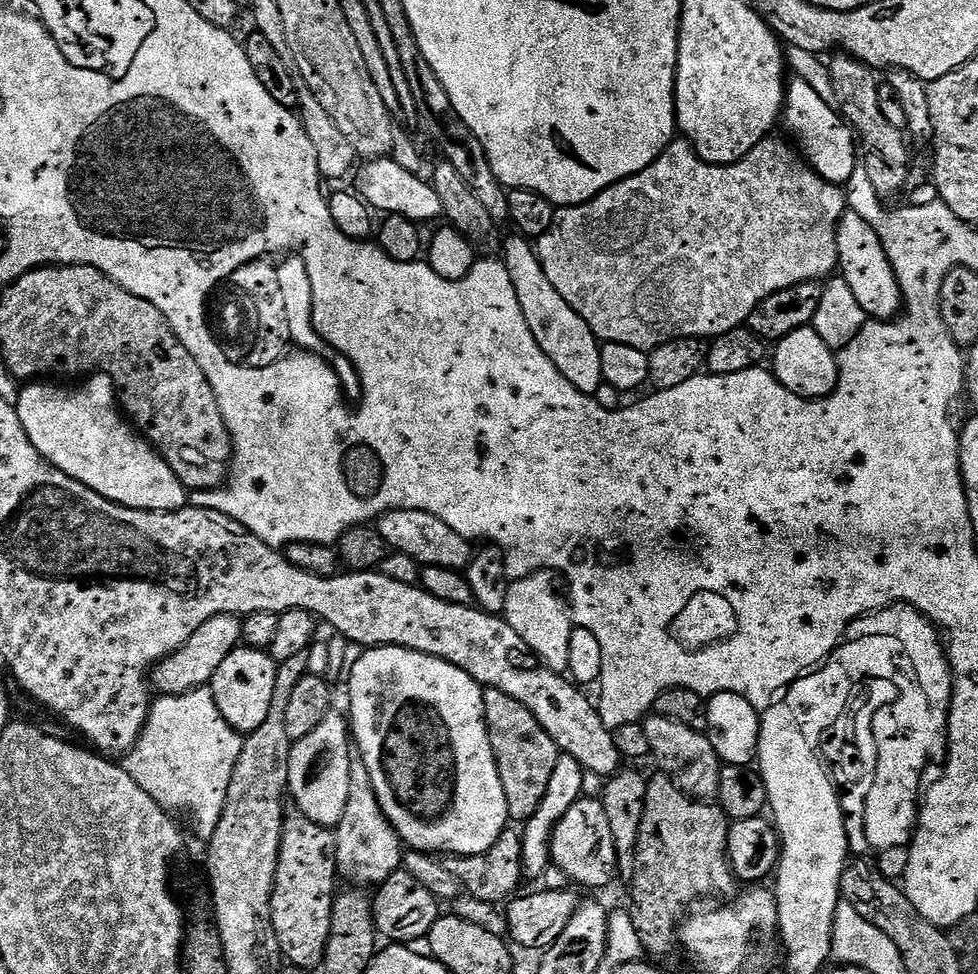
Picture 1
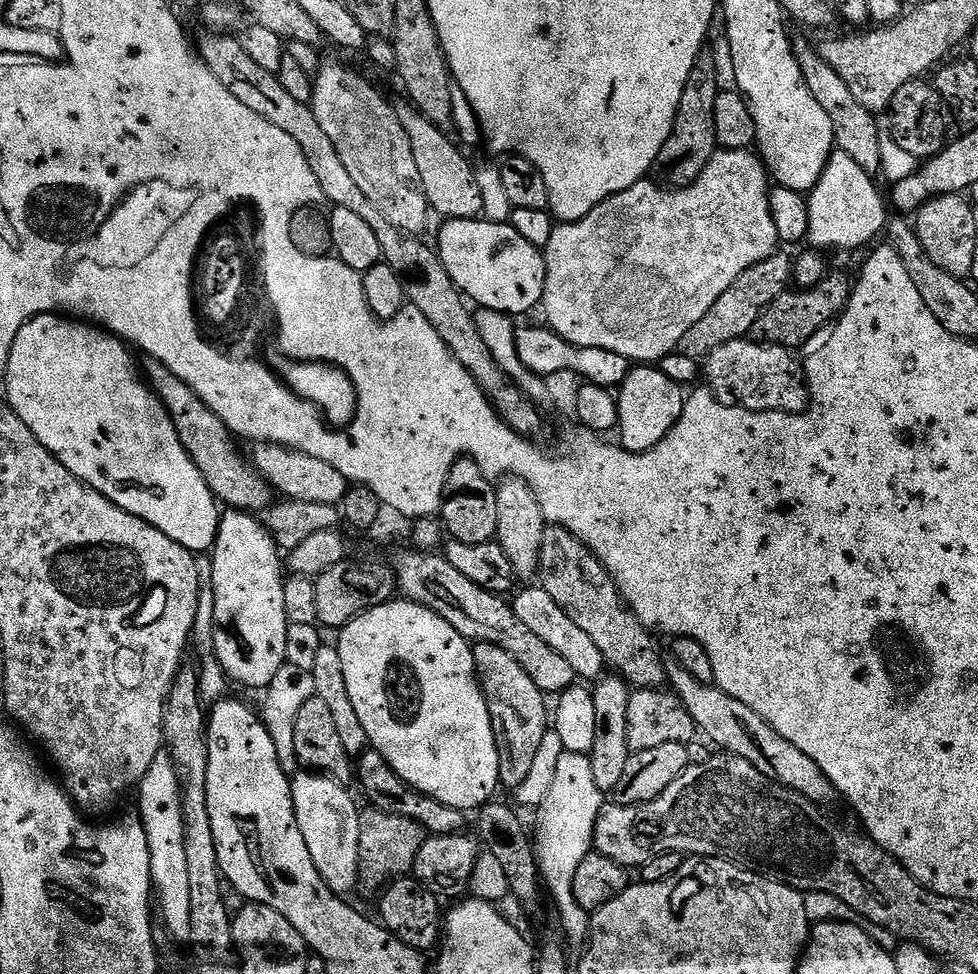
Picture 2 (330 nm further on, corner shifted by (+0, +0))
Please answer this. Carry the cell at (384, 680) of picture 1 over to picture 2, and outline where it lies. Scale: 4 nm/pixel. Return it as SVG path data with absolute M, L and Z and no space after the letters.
M393 598L386 604L380 604L377 608L371 608L369 612L363 612L358 618L354 618L345 628L339 629L338 647L342 654L342 674L346 674L346 690L350 690L350 698L354 701L354 710L358 714L358 719L362 721L362 727L366 730L366 738L369 745L414 790L418 790L424 796L434 798L446 806L454 806L462 810L465 814L473 810L479 810L493 799L492 796L500 784L500 763L498 762L498 746L494 738L494 730L490 722L490 710L486 706L484 690L480 687L480 682L476 678L476 667L474 666L473 645L446 618L438 618L434 610L426 610L426 606L418 606L414 602L403 598Z

